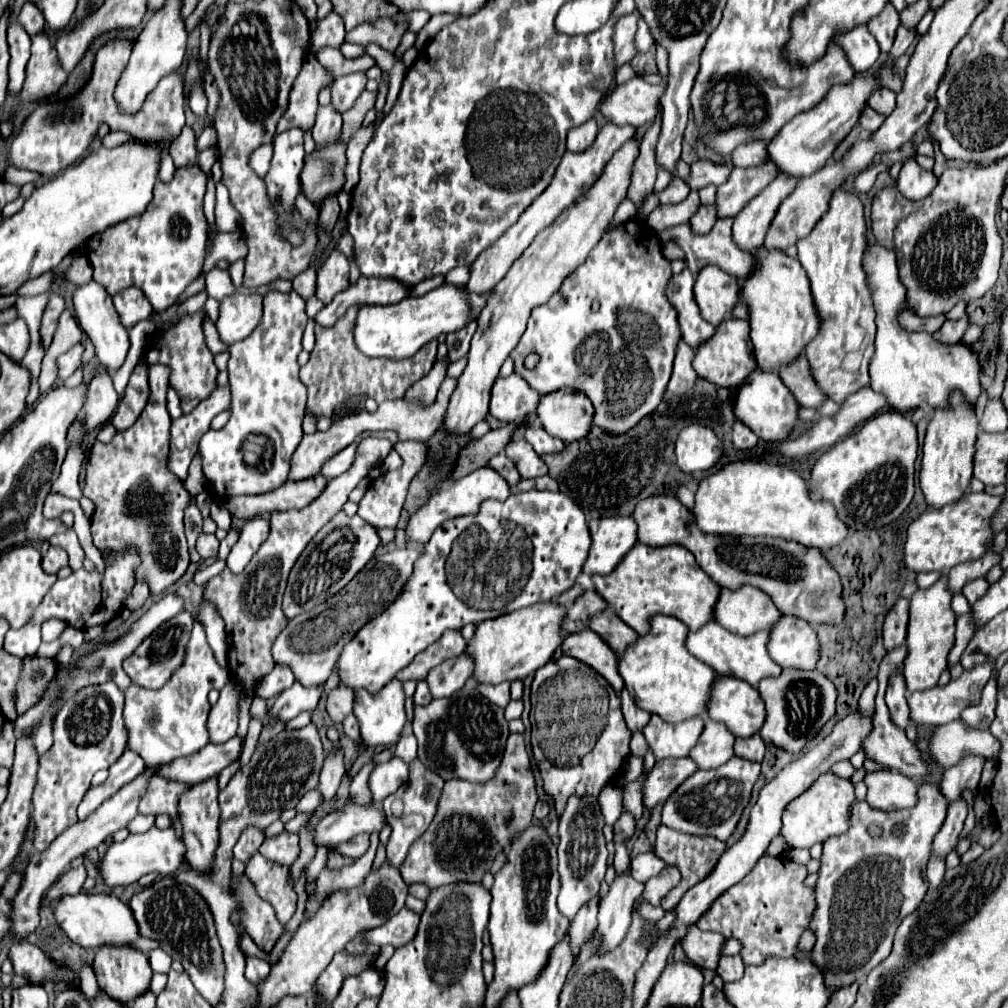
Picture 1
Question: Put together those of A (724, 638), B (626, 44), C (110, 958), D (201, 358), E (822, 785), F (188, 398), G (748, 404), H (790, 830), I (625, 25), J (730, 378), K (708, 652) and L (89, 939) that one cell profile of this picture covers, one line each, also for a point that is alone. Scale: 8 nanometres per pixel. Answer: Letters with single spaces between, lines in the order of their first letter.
A K
B I
C
D F
E H
G
J
L

